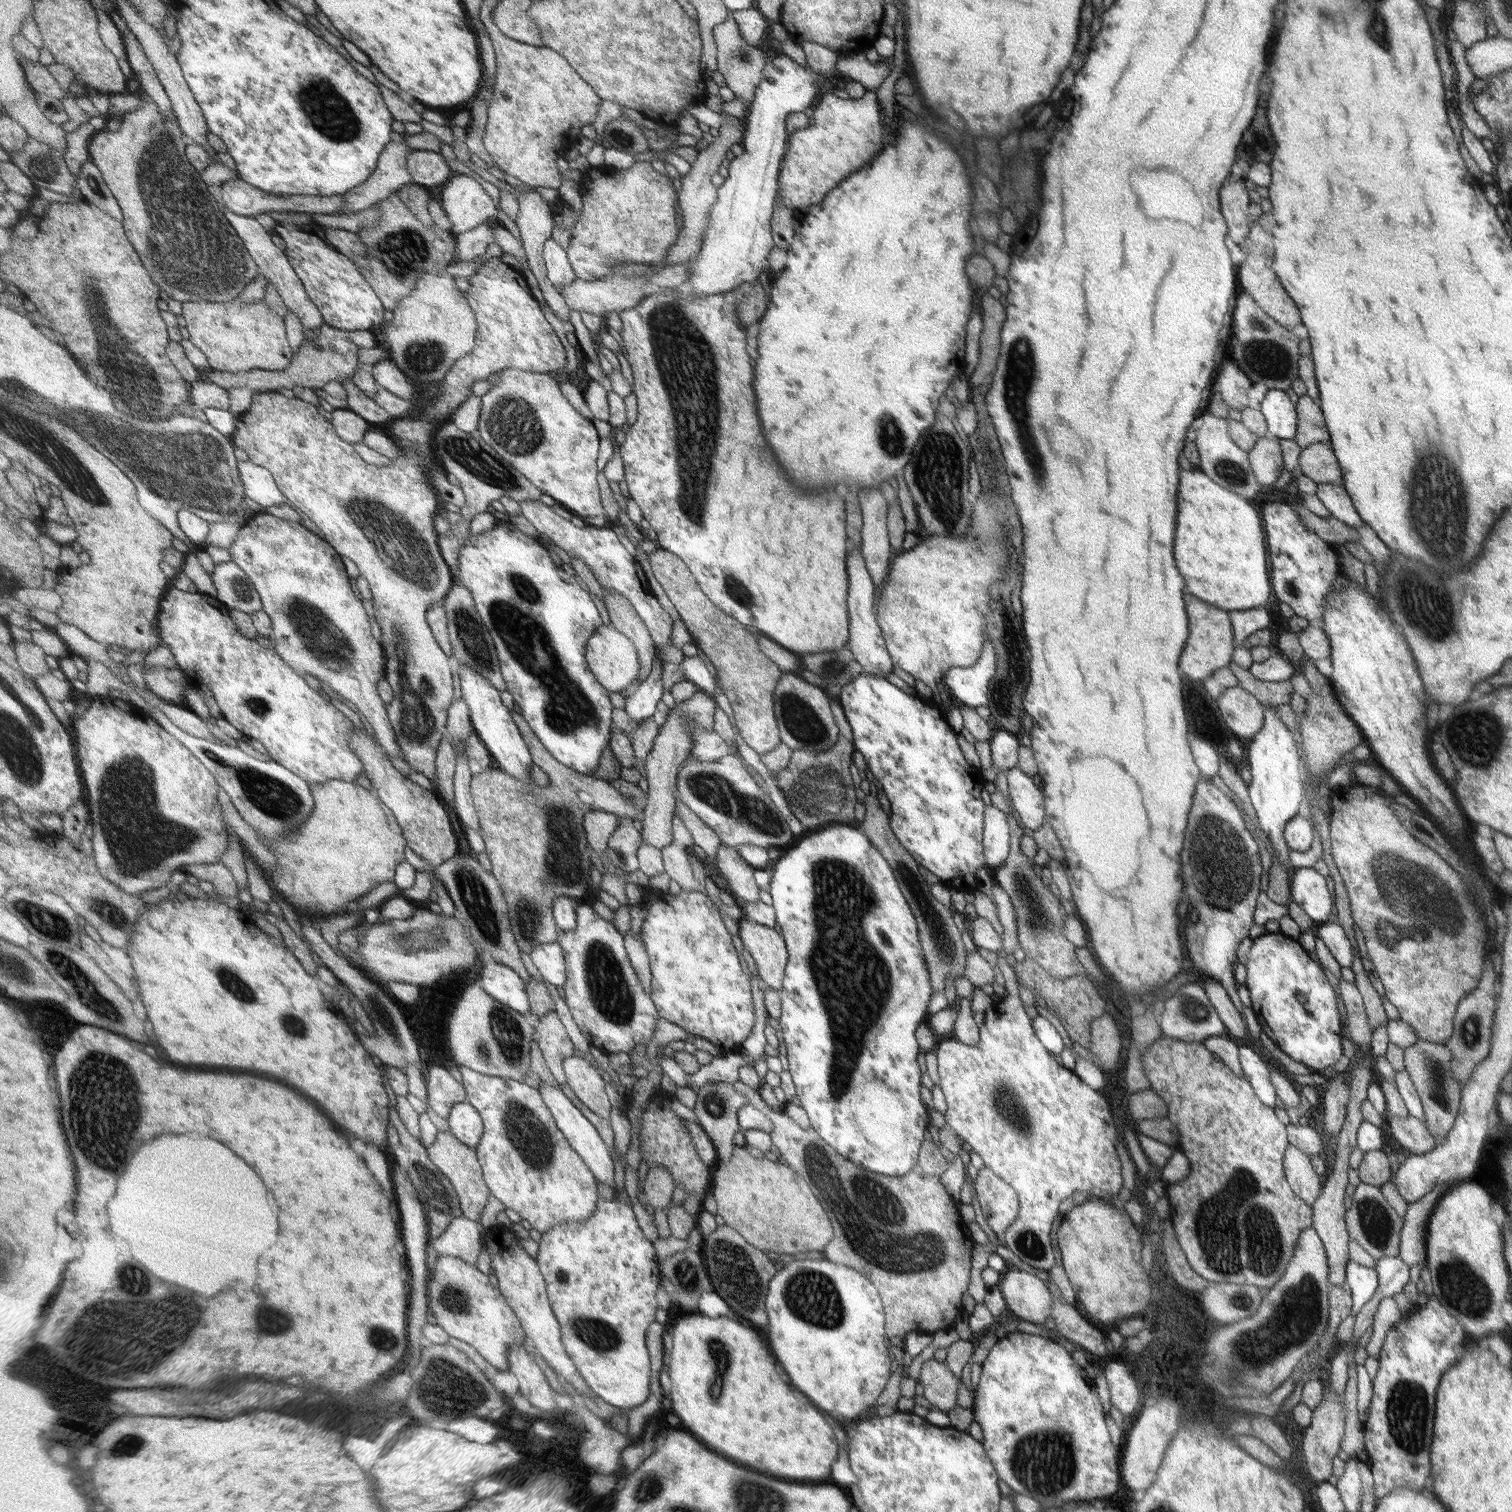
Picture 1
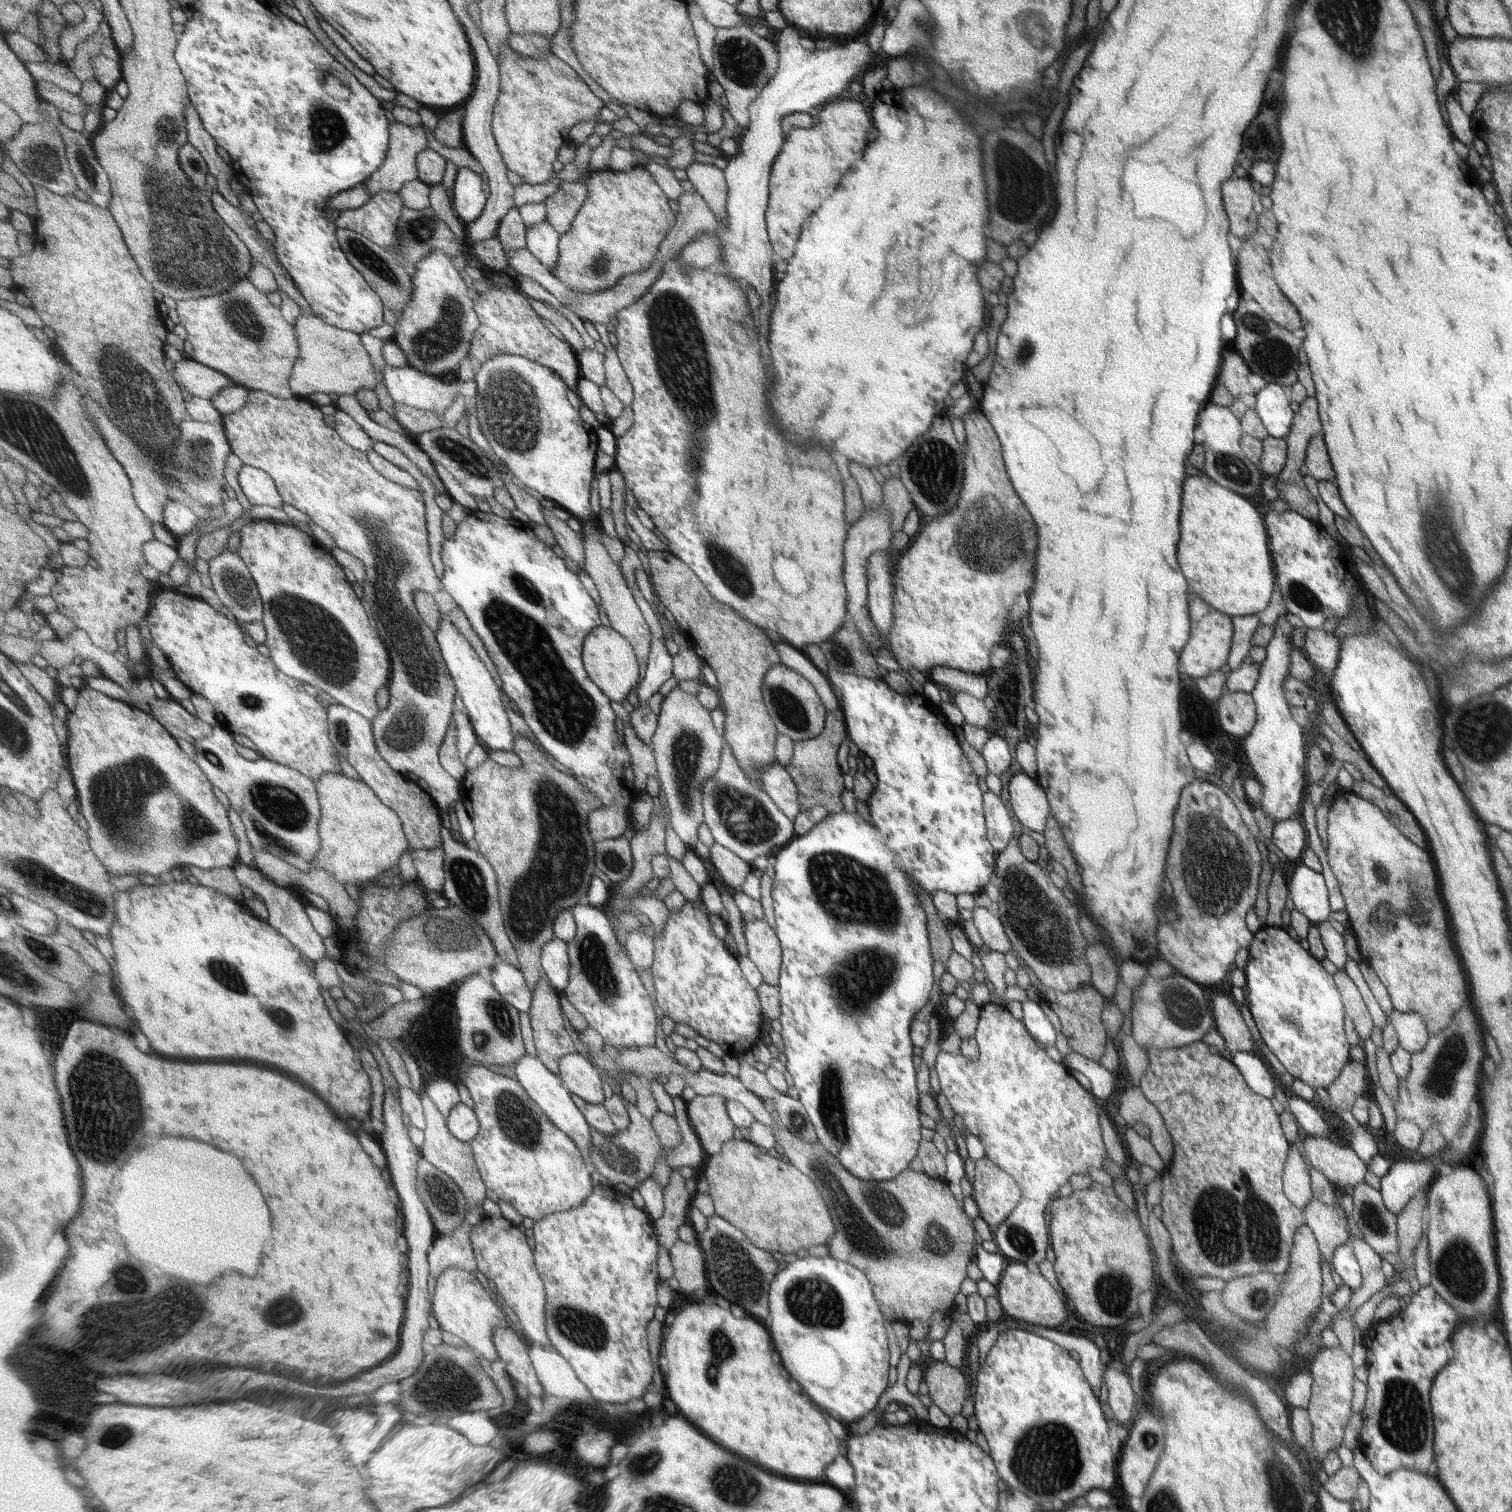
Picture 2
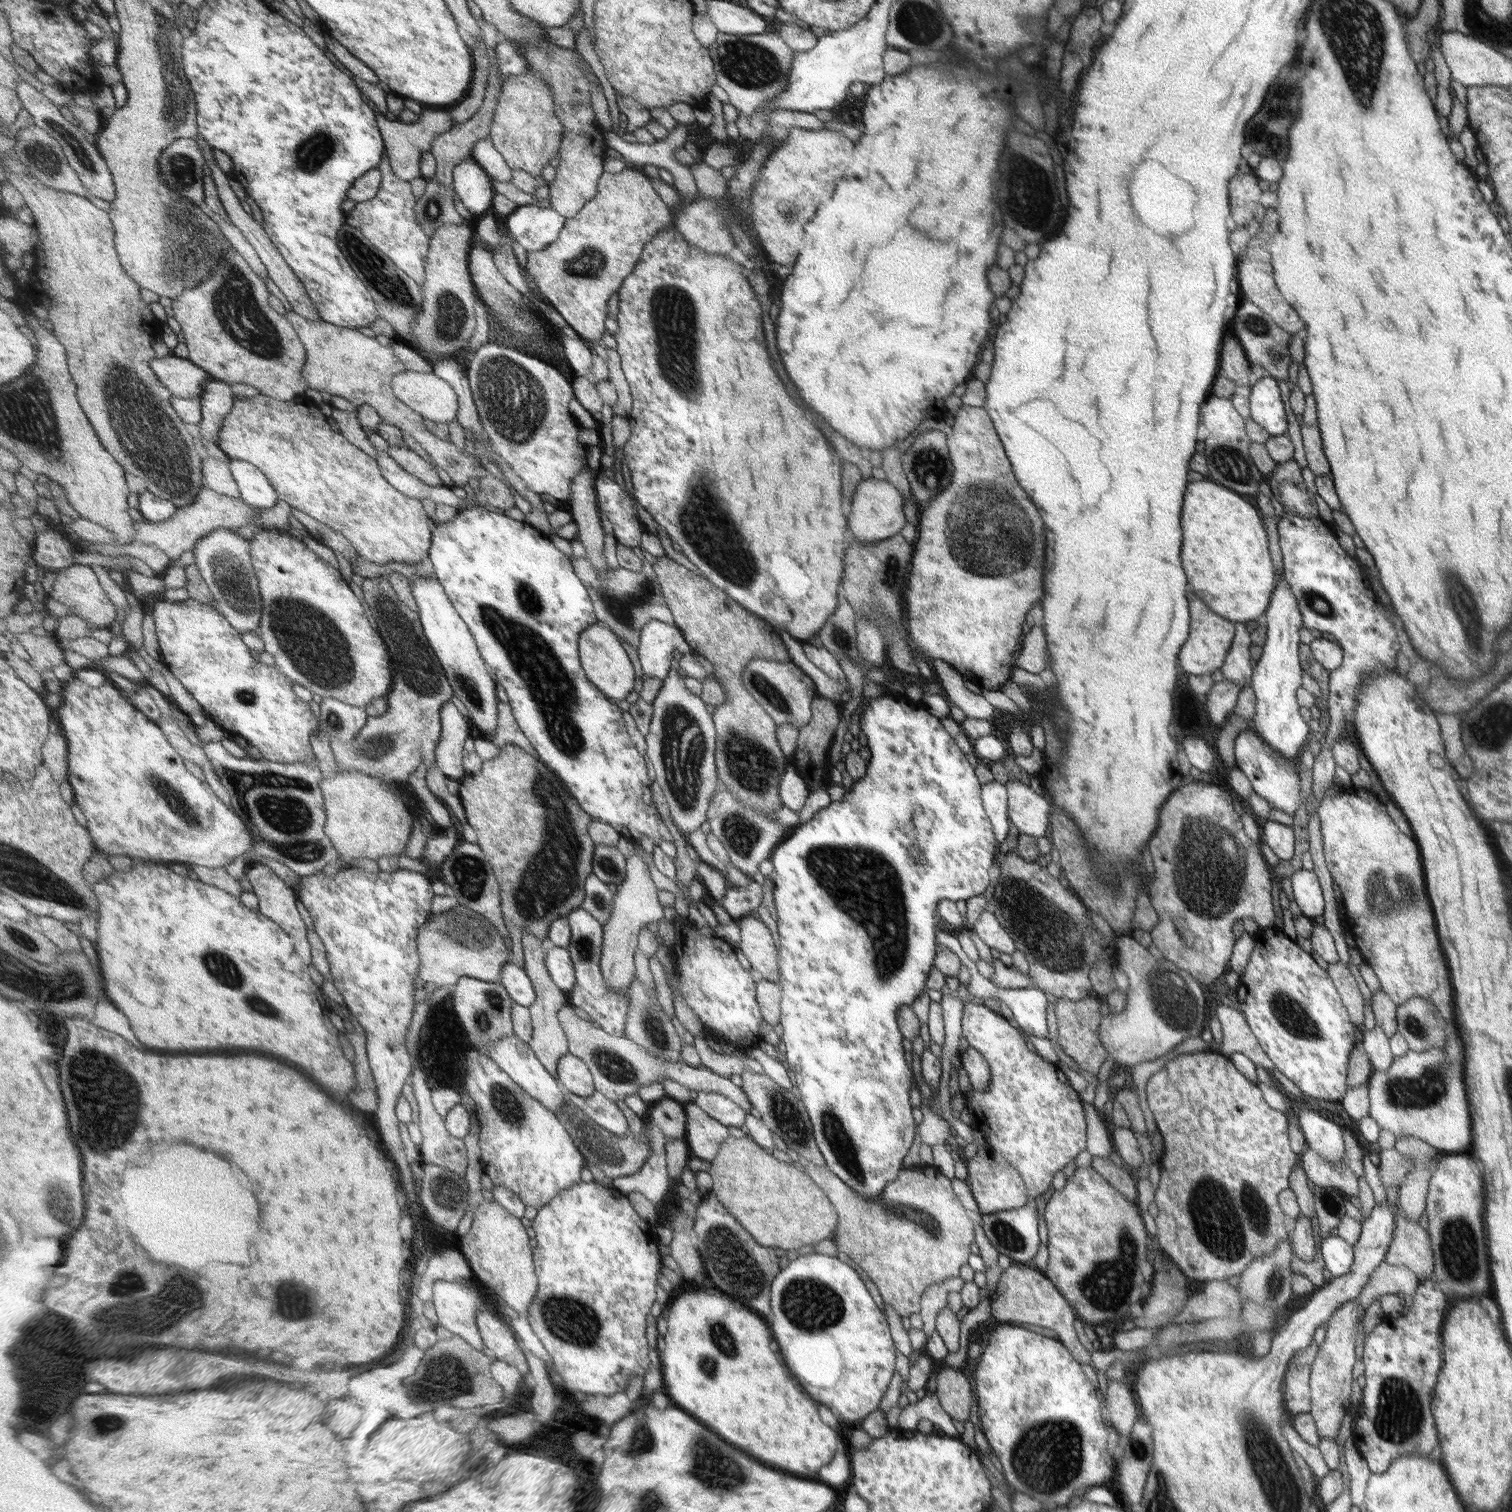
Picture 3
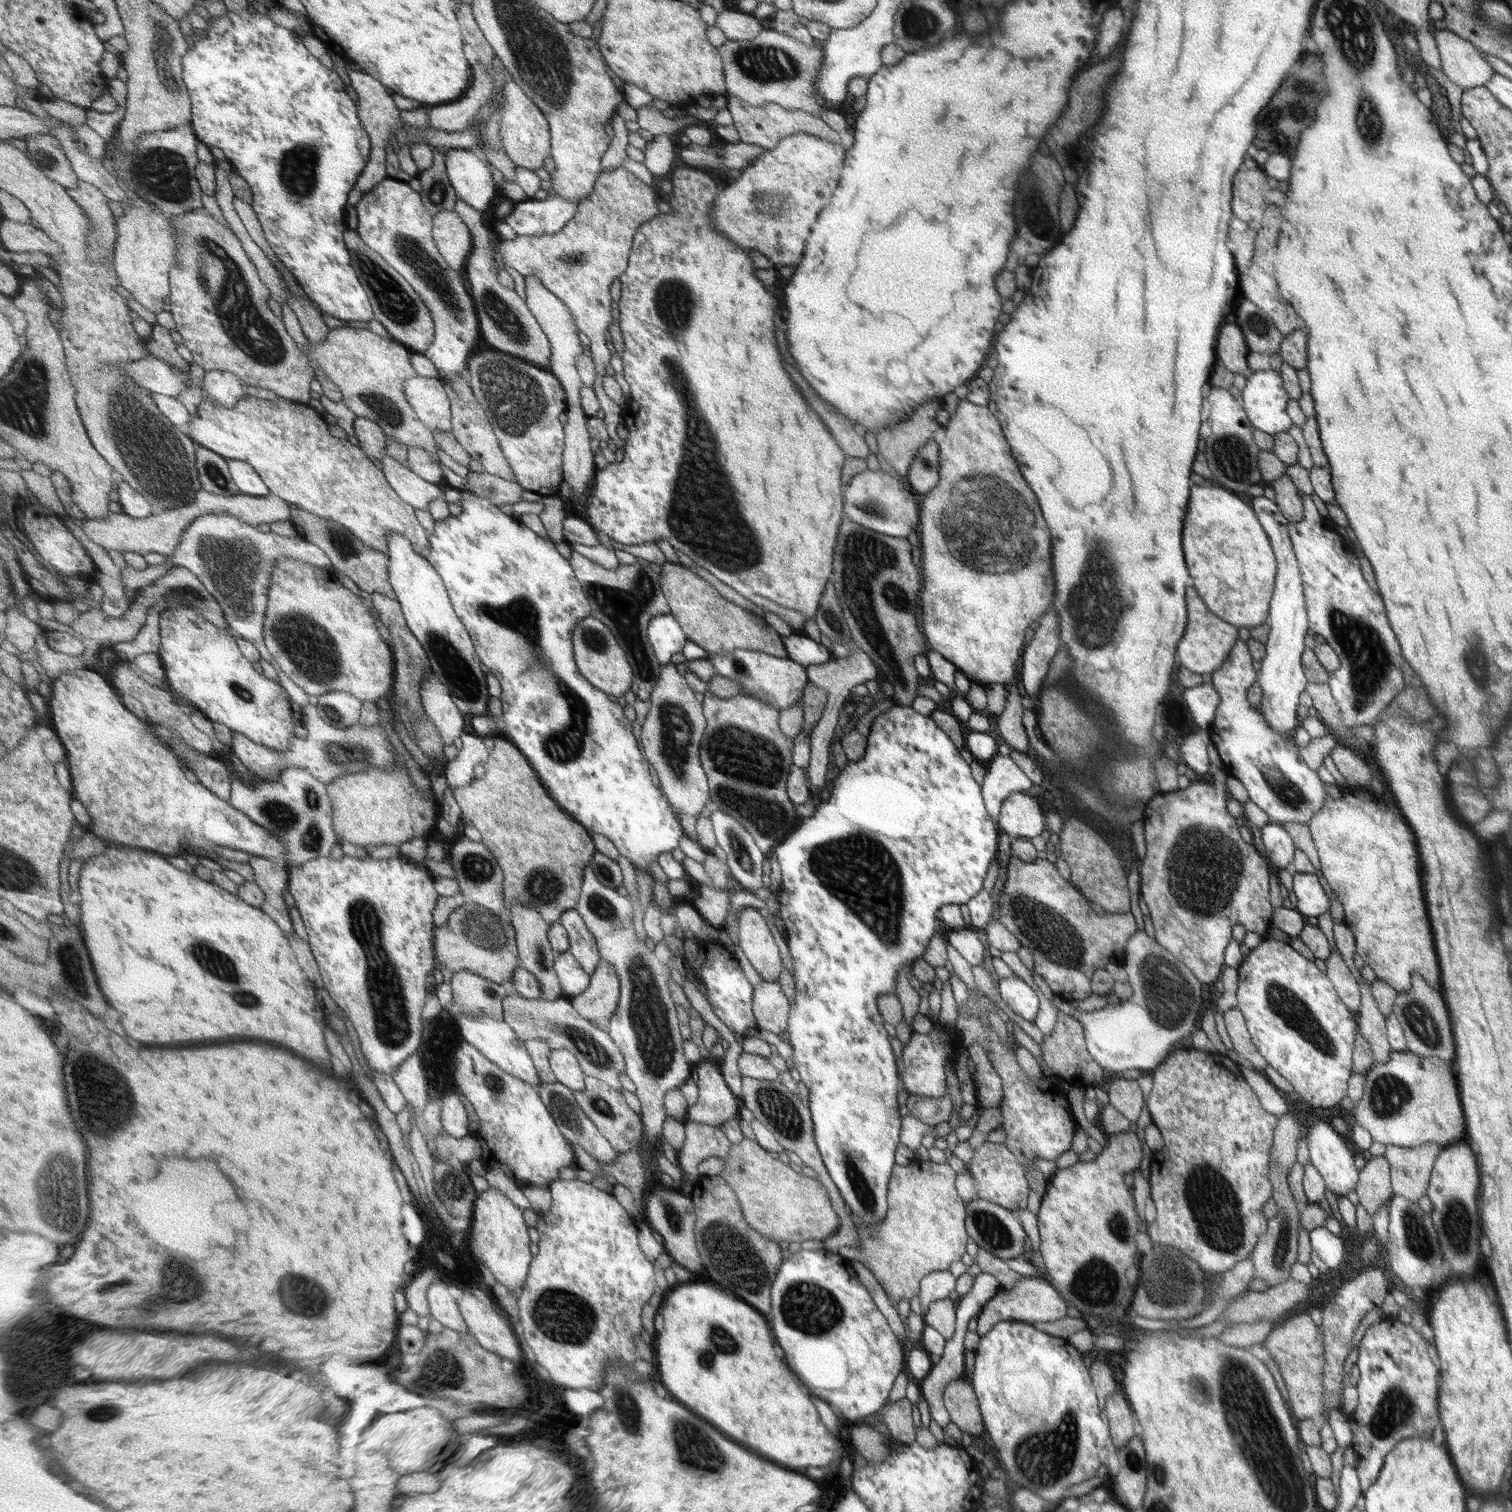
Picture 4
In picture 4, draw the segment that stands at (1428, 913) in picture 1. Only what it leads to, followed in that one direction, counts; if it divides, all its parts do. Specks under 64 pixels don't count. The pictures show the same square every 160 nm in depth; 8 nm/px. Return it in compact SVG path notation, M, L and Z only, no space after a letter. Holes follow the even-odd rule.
M1346 790L1337 800L1327 799L1314 818L1309 820L1307 827L1317 850L1321 876L1343 907L1343 924L1352 933L1354 951L1364 964L1373 969L1377 979L1386 982L1397 993L1410 987L1410 974L1415 971L1431 988L1439 988L1440 970L1437 968L1436 950L1433 950L1433 928L1429 928L1430 920L1427 920L1428 912L1417 870L1416 836L1387 810L1384 799L1372 790Z

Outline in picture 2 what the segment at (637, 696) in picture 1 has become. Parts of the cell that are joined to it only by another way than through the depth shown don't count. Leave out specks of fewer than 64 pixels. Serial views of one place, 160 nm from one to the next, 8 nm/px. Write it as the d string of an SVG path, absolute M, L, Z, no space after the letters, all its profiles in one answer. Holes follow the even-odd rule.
M652 636L651 652L649 655L648 669L638 685L640 704L648 702L661 686L674 677L674 656L667 650L662 638Z

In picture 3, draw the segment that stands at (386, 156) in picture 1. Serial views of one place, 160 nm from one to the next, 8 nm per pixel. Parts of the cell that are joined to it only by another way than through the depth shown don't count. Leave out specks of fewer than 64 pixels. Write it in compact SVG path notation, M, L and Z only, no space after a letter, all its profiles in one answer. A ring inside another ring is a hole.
M429 108L420 116L419 122L405 124L401 120L387 120L384 114L376 113L386 152L394 173L401 179L412 181L422 176L422 168L419 165L422 154L433 148L433 141L444 132L451 130L458 122L451 116L449 108Z

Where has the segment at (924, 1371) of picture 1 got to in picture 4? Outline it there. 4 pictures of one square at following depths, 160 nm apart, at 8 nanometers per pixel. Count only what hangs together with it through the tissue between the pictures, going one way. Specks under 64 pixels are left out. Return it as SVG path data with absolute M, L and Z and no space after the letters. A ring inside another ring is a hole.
M952 1380L943 1391L943 1405L950 1416L950 1421L971 1437L983 1434L983 1424L975 1400L974 1390L966 1381Z

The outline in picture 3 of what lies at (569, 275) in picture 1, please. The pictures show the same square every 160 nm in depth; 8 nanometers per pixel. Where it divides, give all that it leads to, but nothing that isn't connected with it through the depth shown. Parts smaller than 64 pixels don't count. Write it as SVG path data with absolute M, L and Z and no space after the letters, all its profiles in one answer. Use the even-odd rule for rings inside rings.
M536 205L517 206L503 218L502 225L508 226L511 234L527 251L540 251L552 245L566 225L566 216L553 206L539 208Z

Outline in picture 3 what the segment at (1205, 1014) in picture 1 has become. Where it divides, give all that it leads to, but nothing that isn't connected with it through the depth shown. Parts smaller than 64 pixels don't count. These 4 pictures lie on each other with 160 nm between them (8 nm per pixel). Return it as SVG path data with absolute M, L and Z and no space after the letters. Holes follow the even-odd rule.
M1127 935L1115 940L1115 966L1128 978L1124 1007L1100 1018L1098 1039L1115 1064L1135 1066L1162 1057L1189 1037L1198 1037L1205 1024L1205 1002L1199 984L1187 971L1161 957L1154 958L1147 949Z

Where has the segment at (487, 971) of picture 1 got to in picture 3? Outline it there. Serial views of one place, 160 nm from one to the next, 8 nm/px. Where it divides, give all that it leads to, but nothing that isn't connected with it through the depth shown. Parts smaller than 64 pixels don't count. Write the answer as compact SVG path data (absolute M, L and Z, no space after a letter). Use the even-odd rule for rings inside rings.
M511 961L504 966L501 982L507 987L514 1002L530 1007L537 1000L538 994L530 975L515 962Z

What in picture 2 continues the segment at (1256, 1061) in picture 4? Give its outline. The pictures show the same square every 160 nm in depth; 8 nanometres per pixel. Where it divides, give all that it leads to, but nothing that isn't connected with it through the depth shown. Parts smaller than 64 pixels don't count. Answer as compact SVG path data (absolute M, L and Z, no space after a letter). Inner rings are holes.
M1216 996L1211 1000L1214 1011L1215 1030L1223 1038L1225 1050L1232 1057L1237 1052L1253 1052L1253 1040L1243 1024L1235 1004L1225 996Z

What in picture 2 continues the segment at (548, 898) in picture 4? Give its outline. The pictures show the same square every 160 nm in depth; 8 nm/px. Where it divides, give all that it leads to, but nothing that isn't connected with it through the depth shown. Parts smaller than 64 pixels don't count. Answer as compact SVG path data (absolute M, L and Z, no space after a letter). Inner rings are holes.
M522 734L517 736L514 742L514 753L522 761L522 767L520 769L503 770L503 766L499 765L499 770L487 770L487 768L483 768L483 765L481 765L479 769L473 772L469 771L461 780L461 801L464 803L464 807L474 824L474 839L478 844L479 852L485 856L485 859L494 867L498 875L500 903L504 914L504 921L506 922L507 933L518 951L518 959L521 963L520 969L523 971L530 989L534 992L534 988L538 985L539 981L545 979L547 982L550 982L546 970L542 965L542 956L544 946L556 939L554 930L556 918L561 912L571 910L579 903L585 902L585 899L590 893L590 886L592 885L592 880L595 878L595 871L597 871L598 867L595 865L597 843L590 834L588 819L591 812L604 808L604 800L587 786L581 784L573 775L565 774L565 772L560 772L557 768L554 768L547 762L541 749L530 738Z

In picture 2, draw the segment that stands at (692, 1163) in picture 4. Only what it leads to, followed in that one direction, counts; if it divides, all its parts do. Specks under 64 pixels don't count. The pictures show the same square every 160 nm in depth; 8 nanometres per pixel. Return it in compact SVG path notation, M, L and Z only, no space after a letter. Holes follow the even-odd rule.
M720 1094L696 1095L686 1103L689 1124L698 1132L709 1157L719 1154L727 1141L738 1137L738 1129L727 1112L726 1100Z

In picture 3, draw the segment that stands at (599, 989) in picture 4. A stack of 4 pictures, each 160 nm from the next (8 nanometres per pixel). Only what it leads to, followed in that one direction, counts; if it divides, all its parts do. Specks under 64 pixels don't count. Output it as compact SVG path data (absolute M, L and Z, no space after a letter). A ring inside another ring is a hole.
M633 853L628 858L628 872L625 882L619 886L615 895L614 911L610 921L604 927L604 945L602 948L602 973L606 985L611 991L623 991L635 978L635 955L639 948L639 934L649 922L659 922L663 918L663 906L657 896L659 888L655 886L647 862Z

